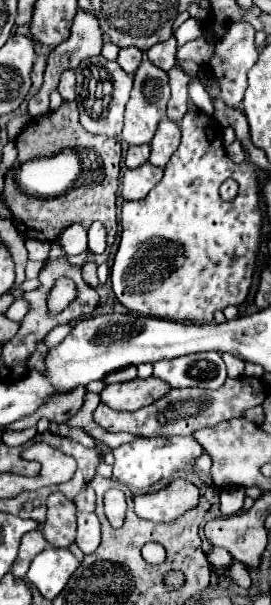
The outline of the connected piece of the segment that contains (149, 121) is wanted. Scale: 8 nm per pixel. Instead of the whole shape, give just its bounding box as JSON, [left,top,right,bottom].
[121,58,169,144]

